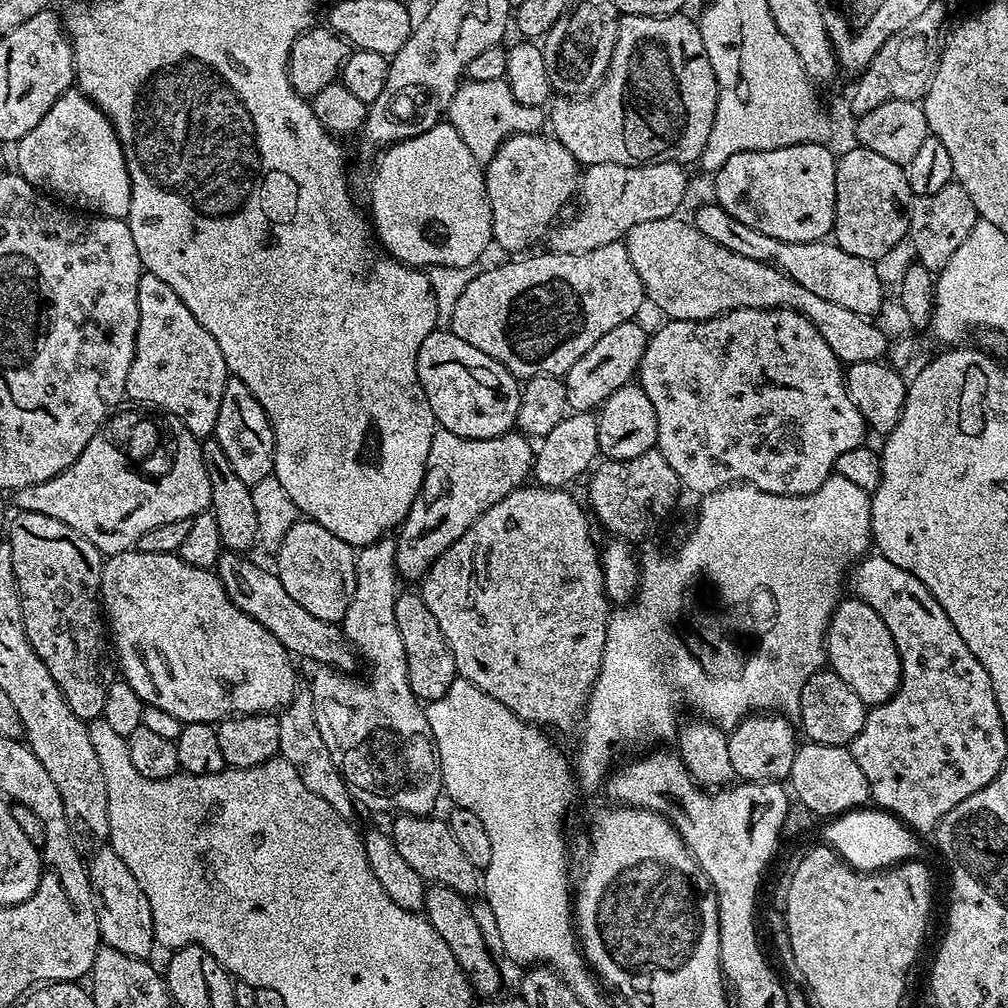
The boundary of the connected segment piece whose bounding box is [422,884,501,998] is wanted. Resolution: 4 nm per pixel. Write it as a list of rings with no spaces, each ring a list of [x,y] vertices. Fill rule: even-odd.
[[[428,884],[424,889],[423,915],[438,930],[438,938],[450,946],[450,954],[462,966],[462,970],[468,973],[468,982],[477,997],[492,998],[501,991],[500,968],[492,957],[493,949],[484,940],[482,930],[472,913],[472,904],[469,897],[458,894],[456,890],[450,890],[450,886],[441,884]],[[497,991],[497,992],[496,992]]]

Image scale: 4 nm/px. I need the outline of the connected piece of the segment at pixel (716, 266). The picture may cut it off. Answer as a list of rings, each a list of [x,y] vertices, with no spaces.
[[[675,216],[640,222],[637,226],[631,227],[624,239],[630,260],[634,263],[638,276],[642,278],[647,301],[653,303],[667,319],[709,320],[710,317],[720,316],[734,309],[789,308],[802,313],[811,321],[822,334],[822,338],[829,343],[835,356],[845,365],[881,361],[887,355],[890,340],[887,340],[885,334],[872,324],[874,322],[871,319],[838,306],[837,303],[819,298],[818,294],[813,294],[806,287],[799,286],[771,263],[745,258],[742,254],[727,250],[726,247],[711,241],[706,234],[702,234],[695,223],[680,219],[681,217]]]

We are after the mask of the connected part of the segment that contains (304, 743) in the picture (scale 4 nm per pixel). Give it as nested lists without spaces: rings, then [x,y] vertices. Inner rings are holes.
[[[308,690],[297,691],[291,702],[279,713],[278,738],[280,739],[279,755],[290,766],[298,770],[298,778],[306,782],[306,790],[310,794],[318,794],[318,798],[326,798],[342,818],[351,821],[354,801],[344,776],[334,766],[334,758],[330,758],[330,750],[326,750],[326,742],[322,742],[322,734],[318,734],[318,722],[314,718],[314,706],[312,705],[312,693]]]

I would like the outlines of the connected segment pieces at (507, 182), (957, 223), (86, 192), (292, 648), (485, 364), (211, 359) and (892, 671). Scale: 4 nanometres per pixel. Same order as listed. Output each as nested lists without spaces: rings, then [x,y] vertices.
[[[523,132],[504,140],[484,168],[486,194],[492,211],[492,239],[495,247],[512,252],[508,254],[527,253],[531,244],[539,240],[541,243],[547,237],[557,223],[556,215],[563,210],[564,203],[577,195],[582,175],[581,165],[576,163],[574,154],[570,154],[555,136]]]
[[[955,182],[942,186],[938,194],[915,197],[912,210],[908,214],[908,236],[912,240],[913,250],[916,251],[915,259],[933,274],[939,273],[946,262],[950,262],[954,250],[962,246],[966,234],[974,230],[977,219],[974,202],[970,202],[970,194],[966,194],[966,190],[962,190],[962,186]]]
[[[79,90],[61,94],[50,106],[46,118],[15,145],[14,168],[26,182],[41,192],[98,216],[119,220],[130,210],[130,174],[114,126],[89,96]]]
[[[227,550],[221,551],[216,557],[214,571],[230,602],[234,602],[238,610],[250,614],[254,622],[262,622],[262,626],[266,626],[266,630],[270,630],[293,657],[301,656],[304,660],[313,660],[313,665],[335,668],[345,674],[355,673],[358,657],[344,636],[343,627],[331,620],[314,618],[310,610],[298,606],[298,602],[294,602],[294,598],[286,594],[286,586],[282,586],[279,576],[271,567],[259,568],[254,561],[248,559],[252,558]]]
[[[450,330],[432,332],[418,350],[416,363],[422,390],[434,410],[437,425],[462,438],[494,438],[515,425],[521,381],[490,354],[462,342]]]
[[[144,272],[138,282],[138,334],[134,358],[130,362],[130,374],[126,374],[126,396],[130,401],[137,400],[137,405],[153,404],[153,409],[169,416],[176,416],[184,423],[186,430],[197,438],[208,438],[216,431],[218,406],[222,406],[222,390],[230,378],[226,358],[218,350],[218,342],[210,338],[206,326],[186,310],[186,302],[162,282],[152,272]]]
[[[841,599],[833,610],[826,633],[826,660],[831,671],[836,672],[858,698],[862,698],[865,706],[886,702],[900,685],[902,666],[894,638],[890,630],[886,630],[886,622],[882,622],[882,618],[861,600]]]

